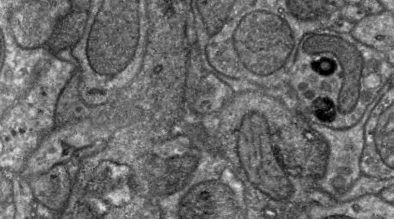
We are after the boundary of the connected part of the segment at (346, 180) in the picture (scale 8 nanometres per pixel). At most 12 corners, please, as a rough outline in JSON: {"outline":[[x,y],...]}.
{"outline":[[375,106],[349,128],[316,122],[330,148],[320,189],[333,197],[364,175],[365,128]]}

